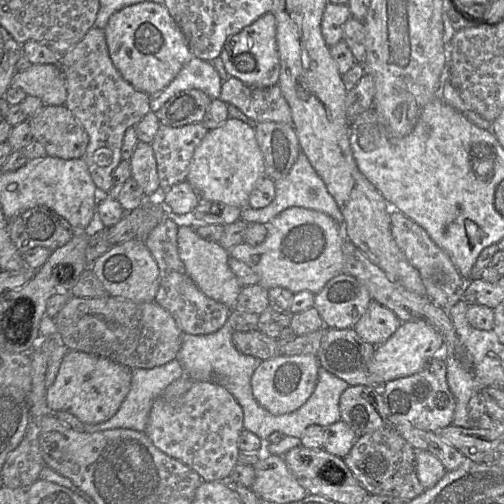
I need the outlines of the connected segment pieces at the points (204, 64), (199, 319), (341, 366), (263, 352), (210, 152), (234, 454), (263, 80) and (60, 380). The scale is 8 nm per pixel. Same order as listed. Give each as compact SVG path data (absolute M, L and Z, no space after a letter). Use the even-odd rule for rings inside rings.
M192 56L167 87L151 97L150 110L156 113L172 96L190 89L199 89L212 100L219 99L222 84L223 81L211 62Z
M167 216L144 239L160 273L160 285L155 302L166 309L184 334L204 335L219 330L228 322L231 309L206 296L188 275L178 252L179 223Z
M328 328L321 341L317 354L319 366L322 366L330 373L352 385L376 385L383 387L384 384L376 383L373 375L370 374L370 363L376 346L363 340L353 328Z
M259 330L234 331L232 341L240 353L259 358L259 360L267 360L282 355L279 339L271 338Z
M228 118L218 127L210 129L195 149L186 181L197 192L202 202L222 203L244 209L248 207L252 190L263 177L264 159L256 139L255 127L241 120Z
M194 381L191 388L182 396L173 401L167 401L162 396L156 398L153 402L149 421L145 430L146 436L151 440L155 447L164 452L165 454L173 457L199 474L203 481L227 481L232 470L238 464L238 456L240 453L238 447L239 436L243 430L243 410L233 395L228 392L224 387L211 382Z
M269 12L230 37L219 55L227 73L250 87L276 86L280 76L280 59L276 40L276 18Z
M70 349L63 357L55 381L46 391L50 412L67 411L85 424L110 419L127 396L132 369L111 359Z

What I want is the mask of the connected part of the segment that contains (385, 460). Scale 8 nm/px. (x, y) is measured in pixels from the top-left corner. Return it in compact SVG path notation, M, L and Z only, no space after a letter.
M383 427L360 436L343 459L369 495L390 496L408 502L425 491L417 477L416 451L391 427Z

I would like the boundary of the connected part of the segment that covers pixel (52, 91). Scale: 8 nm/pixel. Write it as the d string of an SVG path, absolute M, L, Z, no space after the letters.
M31 65L24 71L16 72L12 87L21 88L28 96L39 98L44 105L61 106L67 100L65 77L58 65Z

